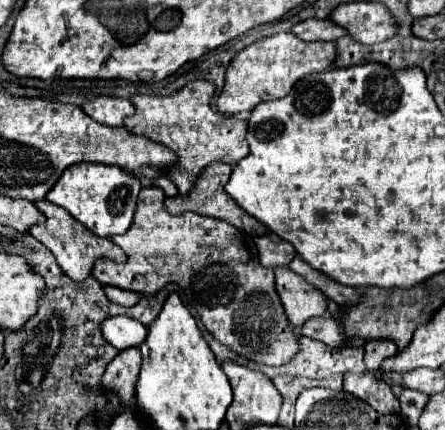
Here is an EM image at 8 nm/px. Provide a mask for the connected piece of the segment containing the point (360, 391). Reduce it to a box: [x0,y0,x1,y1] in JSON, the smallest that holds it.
[344,374,400,414]

